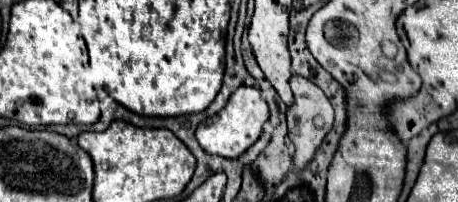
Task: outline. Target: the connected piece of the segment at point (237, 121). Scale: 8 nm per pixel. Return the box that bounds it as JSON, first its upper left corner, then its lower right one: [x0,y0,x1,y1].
[197,85,269,159]

